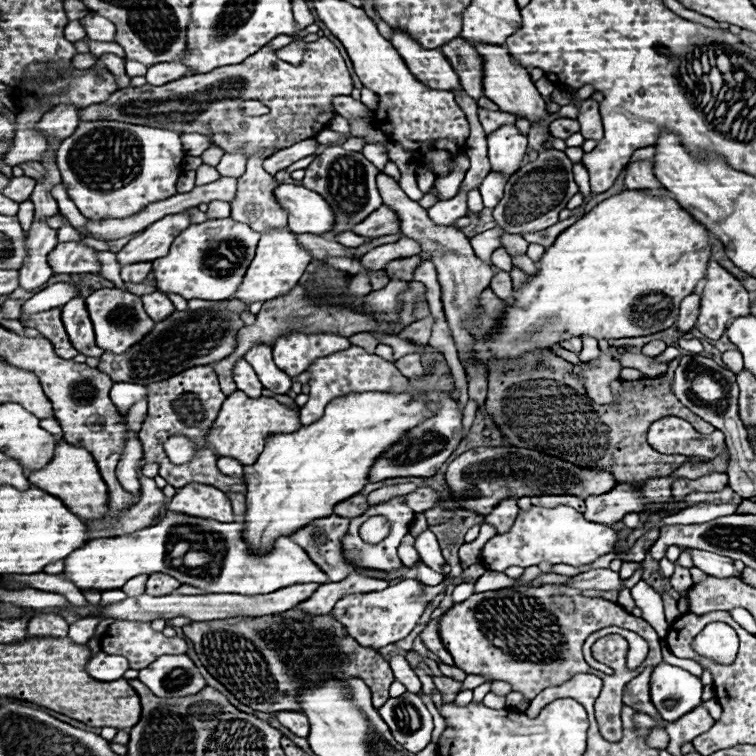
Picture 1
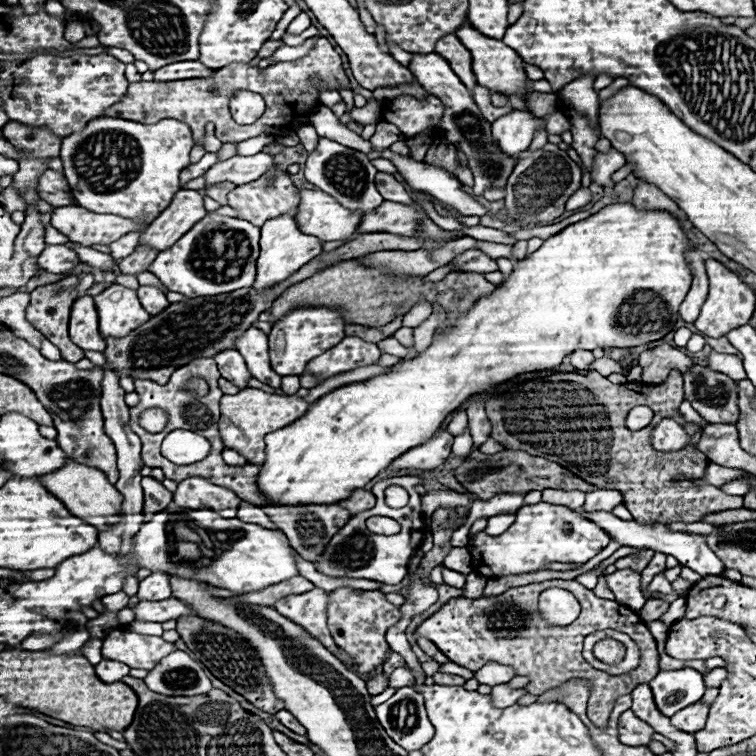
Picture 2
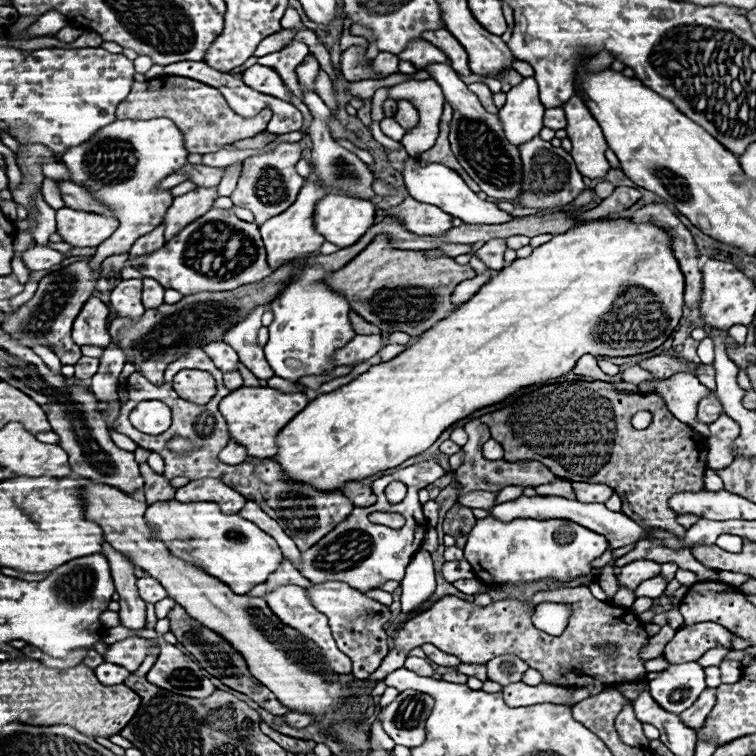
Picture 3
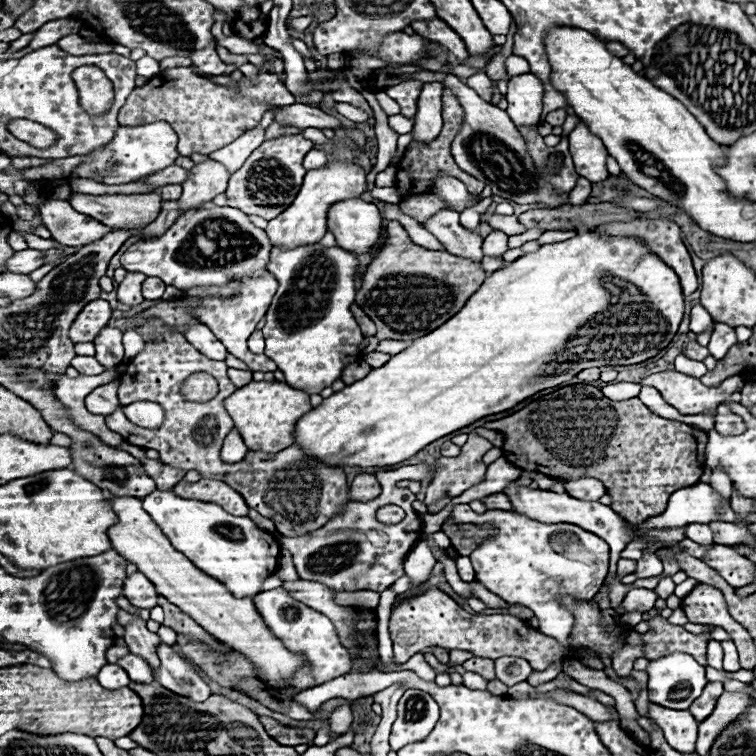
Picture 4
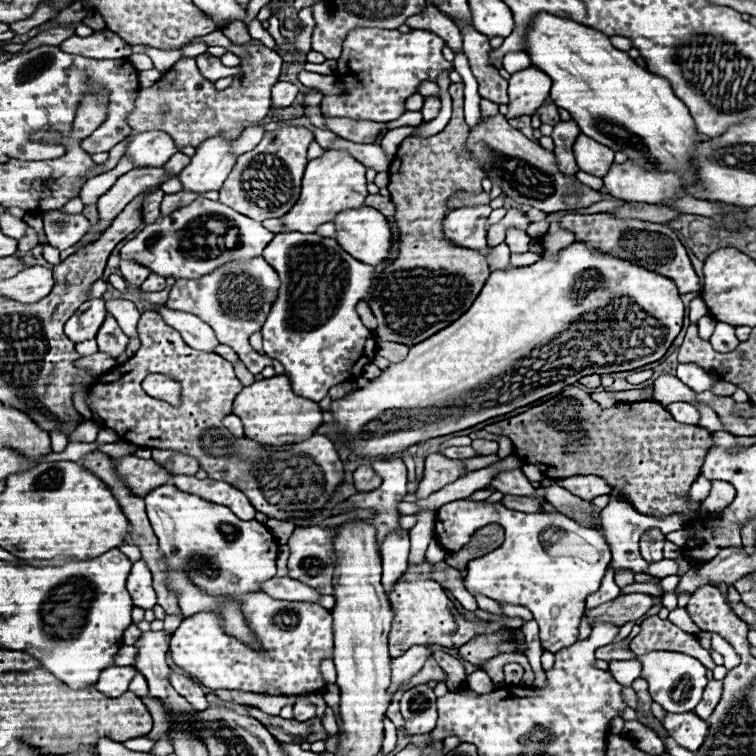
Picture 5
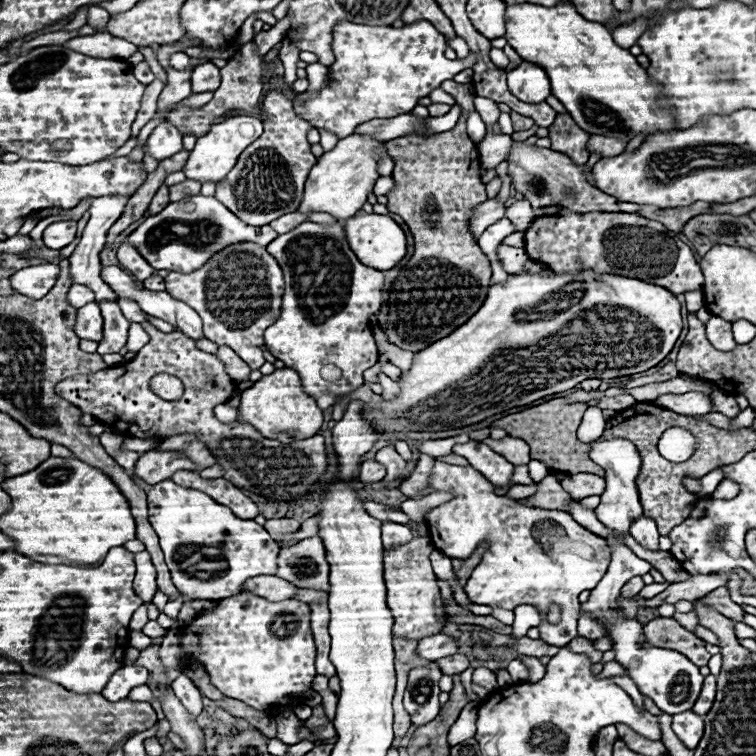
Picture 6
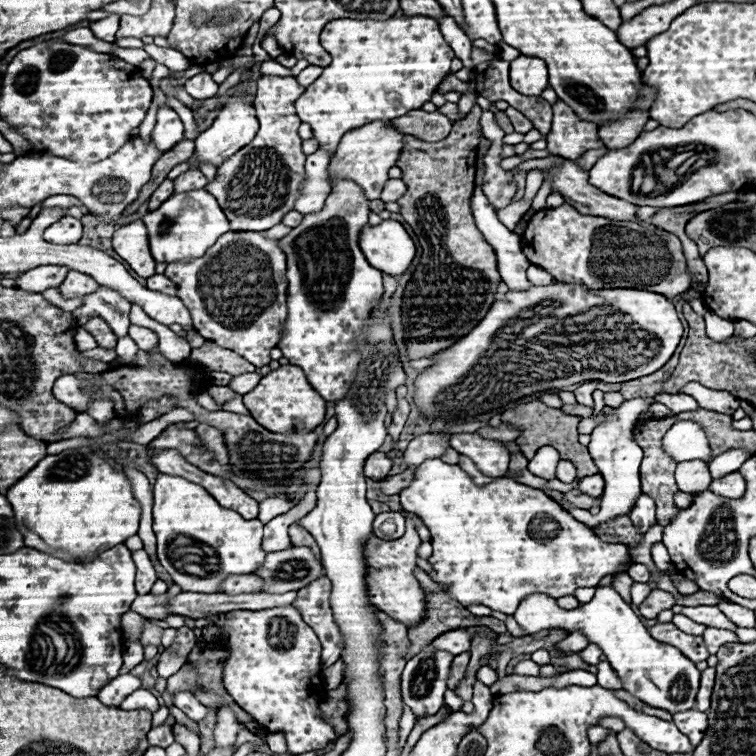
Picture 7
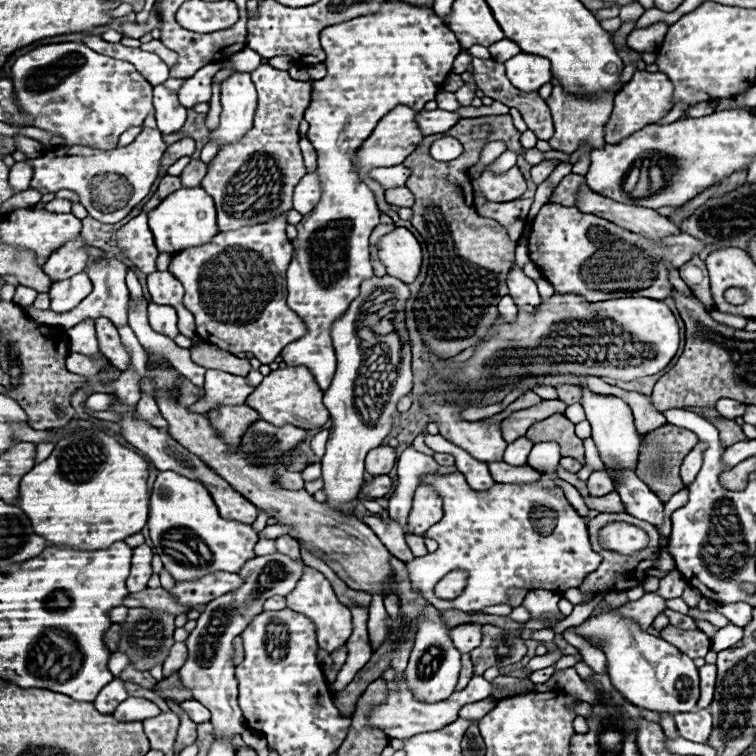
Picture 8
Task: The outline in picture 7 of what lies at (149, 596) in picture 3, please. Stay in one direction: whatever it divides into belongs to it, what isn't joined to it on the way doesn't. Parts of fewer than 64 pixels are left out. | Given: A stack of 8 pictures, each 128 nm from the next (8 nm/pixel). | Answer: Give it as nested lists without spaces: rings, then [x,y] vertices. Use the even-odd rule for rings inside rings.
[[[144,548],[132,552],[132,558],[134,558],[134,564],[136,564],[136,592],[148,594],[152,584],[158,580],[156,572],[154,572],[154,566],[152,566]]]

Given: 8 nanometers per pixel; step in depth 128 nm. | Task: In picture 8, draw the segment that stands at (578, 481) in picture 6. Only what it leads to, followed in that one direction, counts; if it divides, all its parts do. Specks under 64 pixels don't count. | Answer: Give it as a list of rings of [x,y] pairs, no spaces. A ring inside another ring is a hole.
[[[598,470],[588,478],[588,492],[592,496],[606,496],[608,492],[614,492],[614,482],[606,470]]]

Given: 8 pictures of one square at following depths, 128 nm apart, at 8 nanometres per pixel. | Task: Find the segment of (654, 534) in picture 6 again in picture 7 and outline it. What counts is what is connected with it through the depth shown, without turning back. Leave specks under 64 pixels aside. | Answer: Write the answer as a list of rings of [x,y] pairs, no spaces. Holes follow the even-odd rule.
[[[640,492],[638,500],[632,506],[632,510],[630,510],[628,516],[636,524],[636,528],[640,528],[642,532],[646,532],[656,522],[656,504],[654,504],[654,500],[648,494]]]

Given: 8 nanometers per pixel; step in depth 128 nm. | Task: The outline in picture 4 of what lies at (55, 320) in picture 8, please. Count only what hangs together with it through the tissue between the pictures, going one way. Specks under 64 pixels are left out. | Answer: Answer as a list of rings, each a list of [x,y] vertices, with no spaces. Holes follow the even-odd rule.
[[[106,326],[94,340],[96,344],[96,360],[108,370],[122,362],[124,348],[122,348],[122,330],[114,326]]]

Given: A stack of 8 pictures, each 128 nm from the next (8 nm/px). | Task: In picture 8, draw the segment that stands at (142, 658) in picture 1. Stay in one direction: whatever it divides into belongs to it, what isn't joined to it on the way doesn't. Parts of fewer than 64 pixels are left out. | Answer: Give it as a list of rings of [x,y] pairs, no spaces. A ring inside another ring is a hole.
[[[128,698],[112,714],[120,722],[142,722],[160,714],[160,708],[146,698]]]

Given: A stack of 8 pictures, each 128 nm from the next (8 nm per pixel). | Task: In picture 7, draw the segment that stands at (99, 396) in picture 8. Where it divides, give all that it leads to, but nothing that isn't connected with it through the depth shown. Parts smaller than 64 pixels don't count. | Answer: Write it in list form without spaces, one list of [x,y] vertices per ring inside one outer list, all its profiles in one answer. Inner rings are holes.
[[[94,400],[86,412],[98,423],[104,423],[114,418],[112,402],[106,402],[106,400]]]

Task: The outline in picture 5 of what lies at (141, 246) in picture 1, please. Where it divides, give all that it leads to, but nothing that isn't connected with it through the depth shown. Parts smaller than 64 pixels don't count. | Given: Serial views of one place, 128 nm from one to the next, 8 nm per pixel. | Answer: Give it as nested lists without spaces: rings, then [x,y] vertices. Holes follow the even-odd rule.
[[[212,136],[196,148],[190,164],[178,174],[184,188],[204,194],[208,190],[220,190],[230,170],[236,164],[236,156],[230,154],[236,138]]]

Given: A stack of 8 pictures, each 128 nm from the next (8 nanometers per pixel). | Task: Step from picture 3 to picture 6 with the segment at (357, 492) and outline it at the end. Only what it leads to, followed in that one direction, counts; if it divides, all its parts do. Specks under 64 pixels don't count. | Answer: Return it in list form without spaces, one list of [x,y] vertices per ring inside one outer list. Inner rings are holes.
[[[372,458],[372,460],[362,462],[358,480],[360,480],[360,482],[366,482],[366,484],[372,484],[372,482],[380,482],[384,476],[386,476],[386,468]]]

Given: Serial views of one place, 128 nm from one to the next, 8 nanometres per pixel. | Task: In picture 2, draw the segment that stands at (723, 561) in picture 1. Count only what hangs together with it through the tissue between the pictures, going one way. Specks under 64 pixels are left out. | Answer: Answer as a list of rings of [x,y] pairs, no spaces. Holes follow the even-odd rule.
[[[572,510],[576,514],[582,514],[586,520],[596,522],[600,528],[604,528],[604,532],[610,534],[610,538],[622,546],[632,546],[632,548],[650,548],[654,552],[664,552],[664,554],[672,554],[676,556],[676,560],[682,566],[688,566],[692,570],[696,570],[702,576],[708,574],[716,574],[720,576],[724,572],[724,564],[716,558],[716,554],[710,550],[710,546],[706,544],[706,538],[702,534],[694,534],[694,532],[672,532],[666,524],[638,524],[634,520],[622,520],[618,516],[614,516],[612,512],[604,512],[604,510],[596,510],[596,512],[586,512],[586,510]]]

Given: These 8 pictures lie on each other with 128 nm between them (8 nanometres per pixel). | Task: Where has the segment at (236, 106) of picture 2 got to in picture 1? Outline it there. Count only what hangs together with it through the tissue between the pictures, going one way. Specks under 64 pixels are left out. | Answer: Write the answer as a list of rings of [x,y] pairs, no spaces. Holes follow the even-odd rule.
[[[246,100],[242,114],[244,116],[262,116],[262,114],[266,114],[266,106],[258,100]]]

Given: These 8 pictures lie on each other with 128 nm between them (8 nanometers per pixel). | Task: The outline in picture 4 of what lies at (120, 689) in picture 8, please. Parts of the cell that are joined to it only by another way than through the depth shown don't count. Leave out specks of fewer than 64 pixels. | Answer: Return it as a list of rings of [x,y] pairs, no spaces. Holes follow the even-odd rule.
[[[106,664],[96,678],[106,690],[118,690],[118,688],[124,688],[124,686],[130,684],[128,674],[116,664]]]

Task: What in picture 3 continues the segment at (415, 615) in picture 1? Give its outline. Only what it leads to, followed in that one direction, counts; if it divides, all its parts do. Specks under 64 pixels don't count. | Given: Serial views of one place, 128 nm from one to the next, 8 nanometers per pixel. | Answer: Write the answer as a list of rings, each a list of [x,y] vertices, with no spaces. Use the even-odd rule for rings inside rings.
[[[332,580],[332,582],[322,582],[322,584],[312,584],[310,588],[306,588],[306,592],[312,604],[316,606],[316,610],[328,616],[332,636],[338,648],[352,660],[352,674],[360,680],[366,680],[388,654],[388,634],[384,630],[384,624],[390,620],[390,610],[366,598],[366,594],[356,592],[344,582]]]

